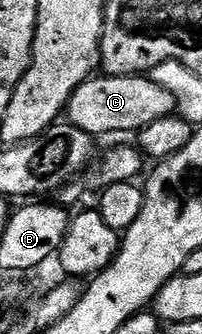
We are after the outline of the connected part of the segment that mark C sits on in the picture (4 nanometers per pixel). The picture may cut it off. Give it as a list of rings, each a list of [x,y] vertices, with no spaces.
[[[94,76],[84,82],[71,96],[67,107],[67,122],[94,136],[112,130],[140,132],[155,120],[170,117],[178,109],[175,96],[153,82],[149,76]]]

